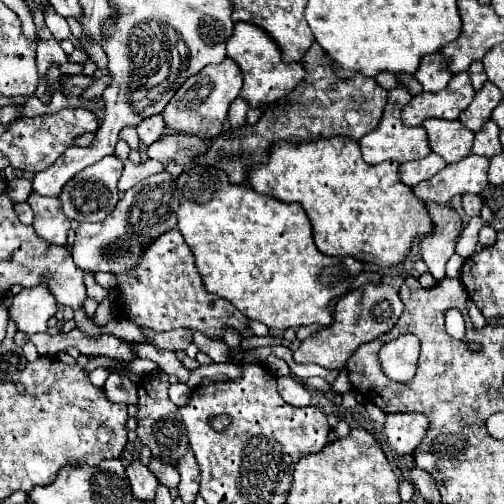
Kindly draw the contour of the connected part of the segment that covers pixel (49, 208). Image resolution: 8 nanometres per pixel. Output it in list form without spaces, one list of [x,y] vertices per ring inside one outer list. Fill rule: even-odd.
[[[30,193],[28,203],[34,211],[34,229],[46,241],[56,245],[66,245],[70,221],[62,211],[60,197],[44,197],[38,193]]]

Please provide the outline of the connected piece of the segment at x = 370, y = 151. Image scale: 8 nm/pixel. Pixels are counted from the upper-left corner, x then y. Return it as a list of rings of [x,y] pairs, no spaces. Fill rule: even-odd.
[[[398,85],[394,91],[388,91],[388,103],[386,103],[386,109],[384,109],[384,115],[382,115],[378,127],[360,139],[360,149],[362,149],[362,155],[364,155],[364,161],[366,161],[366,163],[370,163],[370,165],[378,165],[378,163],[382,163],[382,161],[408,163],[408,161],[412,161],[412,159],[426,157],[426,155],[430,153],[428,137],[426,137],[424,127],[406,127],[406,125],[402,123],[402,119],[400,119],[402,107],[404,107],[410,99],[412,99],[412,95],[410,95],[408,89],[402,87],[402,85]]]

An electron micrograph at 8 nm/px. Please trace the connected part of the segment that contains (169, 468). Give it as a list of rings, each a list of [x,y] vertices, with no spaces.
[[[152,459],[150,465],[148,465],[148,469],[150,469],[150,471],[156,475],[156,479],[158,479],[162,485],[166,485],[168,489],[176,489],[176,487],[178,487],[180,475],[178,475],[178,471],[176,471],[174,465],[166,465],[166,463],[158,461],[158,459]]]

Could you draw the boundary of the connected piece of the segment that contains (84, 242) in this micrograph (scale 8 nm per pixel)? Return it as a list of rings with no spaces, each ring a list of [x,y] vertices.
[[[162,171],[148,177],[146,181],[128,189],[102,223],[80,223],[76,229],[76,241],[72,245],[74,265],[90,273],[124,273],[124,269],[134,267],[134,261],[140,261],[146,243],[176,227],[176,209],[178,197],[172,175],[168,171]]]

